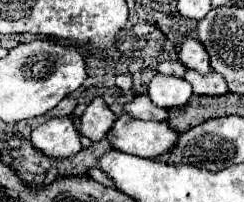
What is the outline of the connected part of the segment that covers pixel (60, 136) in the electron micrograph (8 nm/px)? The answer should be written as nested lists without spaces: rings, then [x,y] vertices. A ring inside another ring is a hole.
[[[51,118],[31,134],[31,144],[37,152],[49,158],[69,158],[81,150],[79,132],[71,118]]]

